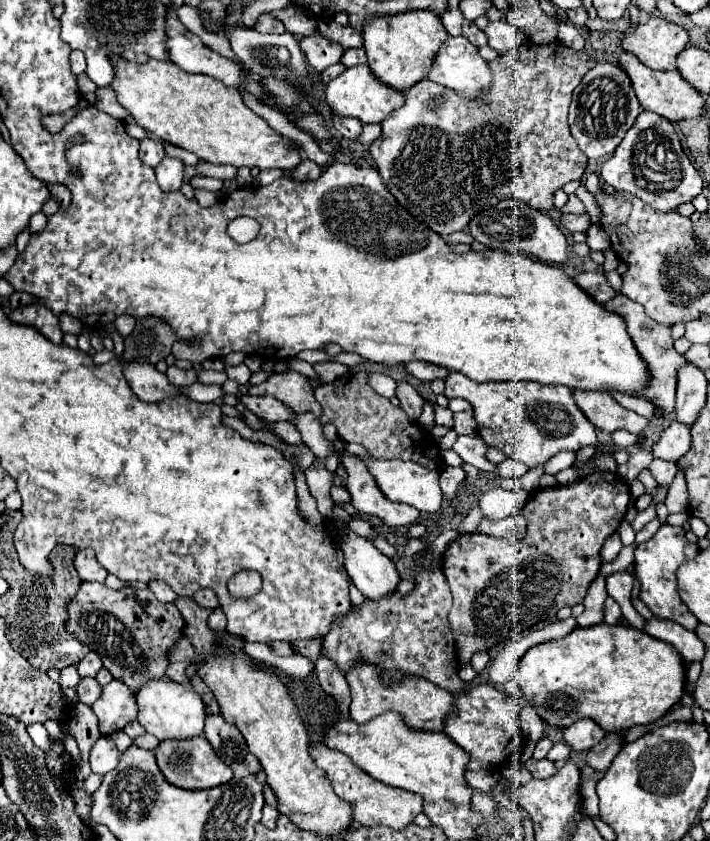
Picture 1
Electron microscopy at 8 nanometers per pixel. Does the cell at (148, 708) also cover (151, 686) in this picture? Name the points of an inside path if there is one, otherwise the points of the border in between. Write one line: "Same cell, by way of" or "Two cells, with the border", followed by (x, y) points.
Same cell, by way of (151, 697)

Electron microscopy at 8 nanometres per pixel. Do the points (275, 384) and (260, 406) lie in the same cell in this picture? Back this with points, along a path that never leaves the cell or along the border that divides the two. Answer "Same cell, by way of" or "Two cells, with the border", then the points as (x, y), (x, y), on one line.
Two cells, with the border (248, 394), (253, 396), (275, 397), (276, 399), (278, 399), (278, 401), (281, 401), (288, 409), (290, 409), (290, 411), (292, 411), (294, 415)

